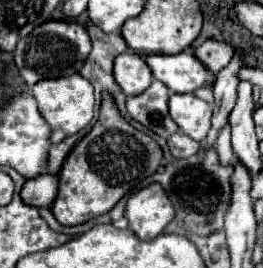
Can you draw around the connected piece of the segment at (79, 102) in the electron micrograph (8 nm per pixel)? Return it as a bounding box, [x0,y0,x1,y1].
[31,73,95,143]

